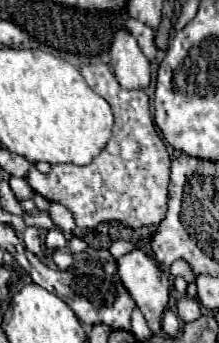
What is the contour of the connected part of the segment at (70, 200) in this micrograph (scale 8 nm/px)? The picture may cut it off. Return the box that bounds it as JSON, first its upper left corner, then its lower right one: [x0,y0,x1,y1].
[26,64,170,230]

